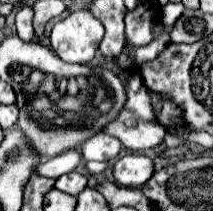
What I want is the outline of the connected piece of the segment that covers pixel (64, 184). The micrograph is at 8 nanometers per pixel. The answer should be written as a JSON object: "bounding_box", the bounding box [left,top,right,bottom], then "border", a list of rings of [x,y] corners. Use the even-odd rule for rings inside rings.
{"bounding_box":[55,171,87,195],"border":[[[71,171],[71,173],[65,173],[57,179],[55,187],[63,193],[69,193],[69,195],[79,195],[85,187],[87,187],[87,177],[77,173],[77,171]]]}

